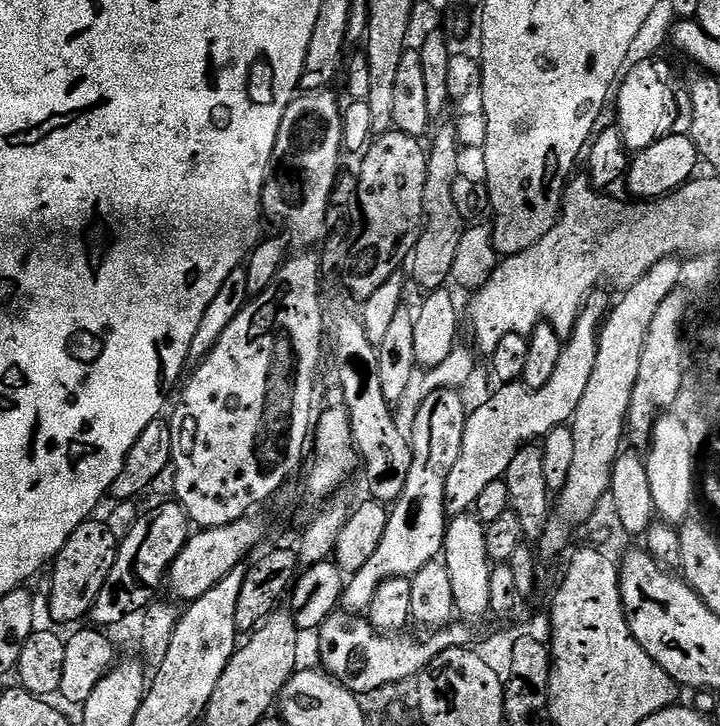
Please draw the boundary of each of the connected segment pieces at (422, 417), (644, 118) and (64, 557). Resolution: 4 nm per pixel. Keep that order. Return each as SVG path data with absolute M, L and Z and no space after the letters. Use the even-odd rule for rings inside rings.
M440 388L437 392L427 393L412 420L412 461L410 474L406 474L406 486L402 486L402 494L391 505L386 522L386 534L382 534L382 542L378 550L374 550L370 562L362 566L362 570L351 573L350 579L345 583L342 604L347 611L353 614L367 613L370 602L374 598L374 590L382 582L390 578L407 576L411 578L422 566L437 559L444 550L444 531L448 528L449 515L444 503L446 502L446 478L450 478L450 470L454 470L454 462L458 462L458 454L462 451L462 434L464 424L468 421L468 412L464 408L461 393L454 388Z
M640 60L634 64L623 73L614 96L615 123L627 151L632 154L646 150L646 146L650 146L655 140L669 135L678 109L676 92L672 89L671 66L664 60Z
M89 518L70 534L66 546L51 565L52 589L48 592L48 612L56 624L76 624L92 611L98 594L102 594L102 586L106 586L106 578L110 578L110 570L114 566L118 541L108 529L103 519Z

